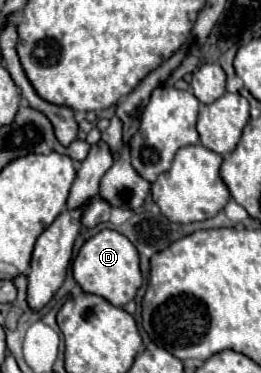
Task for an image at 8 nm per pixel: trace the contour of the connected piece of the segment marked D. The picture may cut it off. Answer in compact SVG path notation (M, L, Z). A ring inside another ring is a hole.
M102 229L98 235L90 237L76 255L72 271L74 279L86 293L102 295L104 299L112 301L112 305L126 305L136 297L136 291L142 285L140 259L136 247L130 243L128 237L114 229Z

